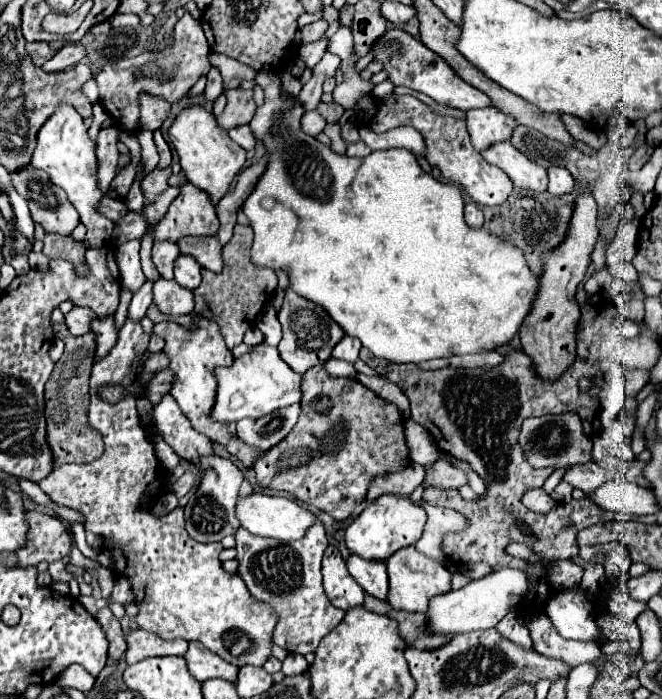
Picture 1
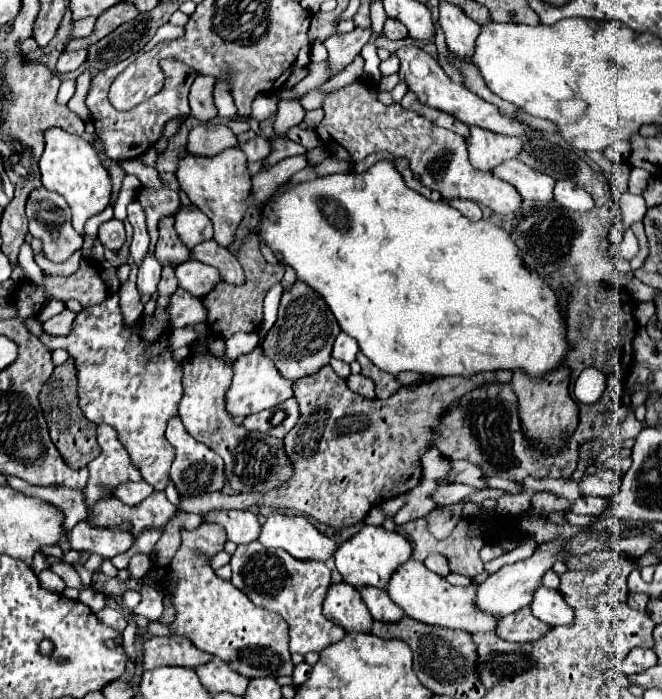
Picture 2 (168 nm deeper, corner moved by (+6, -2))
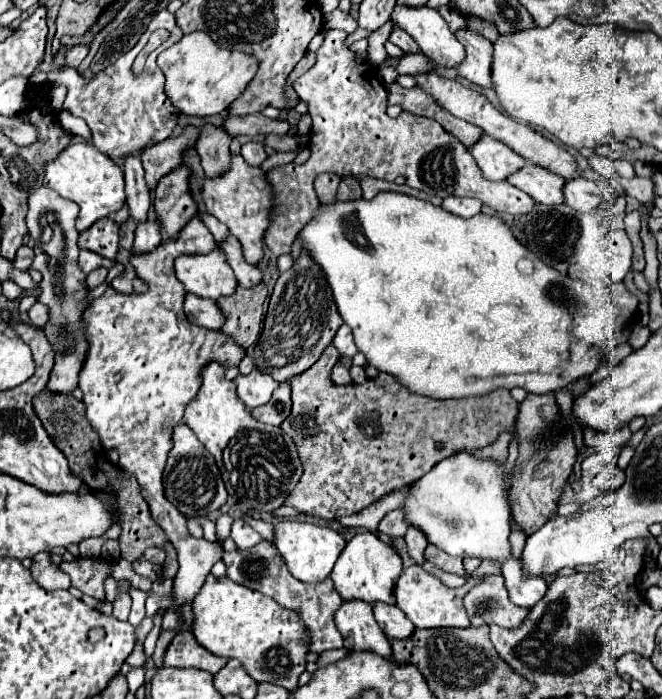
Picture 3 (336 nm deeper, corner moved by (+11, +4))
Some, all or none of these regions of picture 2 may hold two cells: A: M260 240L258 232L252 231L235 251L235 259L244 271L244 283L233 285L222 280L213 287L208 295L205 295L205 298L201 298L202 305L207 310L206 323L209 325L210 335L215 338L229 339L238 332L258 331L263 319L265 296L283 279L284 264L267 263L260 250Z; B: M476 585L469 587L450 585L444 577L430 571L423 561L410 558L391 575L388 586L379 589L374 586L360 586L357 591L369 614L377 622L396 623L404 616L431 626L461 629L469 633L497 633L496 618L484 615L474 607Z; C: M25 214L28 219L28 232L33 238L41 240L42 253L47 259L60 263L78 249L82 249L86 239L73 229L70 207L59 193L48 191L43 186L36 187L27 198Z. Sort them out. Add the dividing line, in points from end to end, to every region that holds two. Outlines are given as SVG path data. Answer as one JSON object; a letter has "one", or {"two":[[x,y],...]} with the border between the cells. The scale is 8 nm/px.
{"A":"one","B":{"two":[[385,589],[388,596],[405,615]]},"C":"one"}

